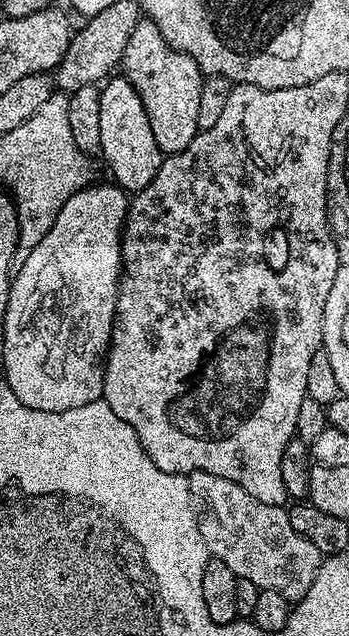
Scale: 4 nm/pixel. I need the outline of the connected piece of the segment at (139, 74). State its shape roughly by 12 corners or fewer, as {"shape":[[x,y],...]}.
{"shape":[[141,20],[123,77],[161,155],[198,133],[205,75]]}

